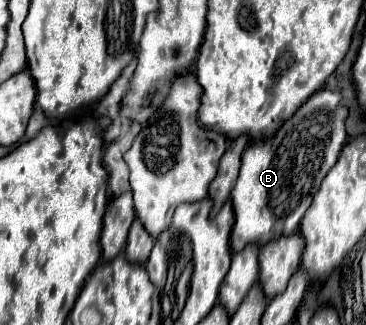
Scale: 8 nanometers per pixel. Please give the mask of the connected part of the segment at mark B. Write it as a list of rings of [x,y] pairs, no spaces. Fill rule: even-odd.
[[[320,89],[278,129],[272,139],[256,141],[246,149],[242,155],[240,177],[232,189],[232,253],[242,251],[246,245],[262,247],[278,237],[298,231],[312,197],[344,147],[346,115],[348,111],[340,107],[340,93]]]

